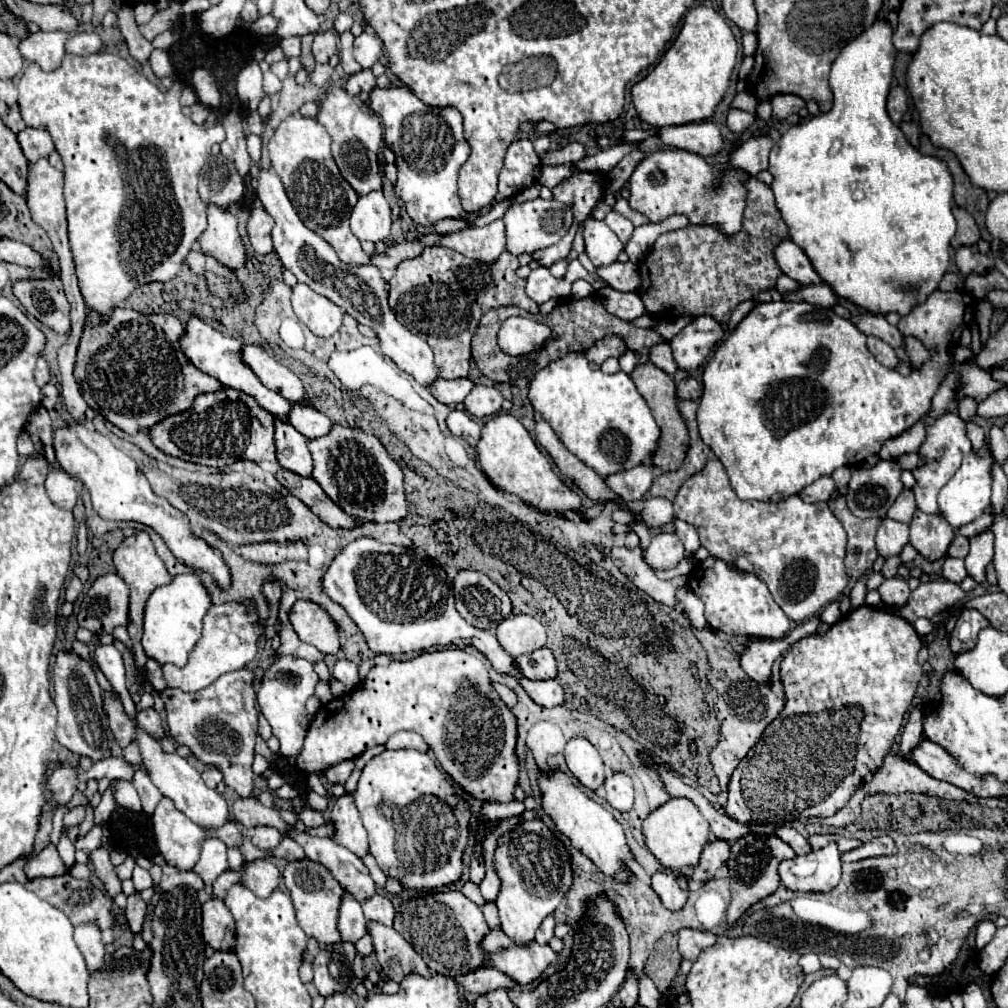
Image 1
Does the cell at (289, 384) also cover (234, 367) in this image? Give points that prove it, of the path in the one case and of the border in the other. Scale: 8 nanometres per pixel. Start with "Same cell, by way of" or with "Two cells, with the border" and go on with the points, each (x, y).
Two cells, with the border (244, 345), (240, 356), (241, 361), (257, 375), (265, 387), (268, 387), (271, 391), (276, 391), (287, 401), (291, 402)

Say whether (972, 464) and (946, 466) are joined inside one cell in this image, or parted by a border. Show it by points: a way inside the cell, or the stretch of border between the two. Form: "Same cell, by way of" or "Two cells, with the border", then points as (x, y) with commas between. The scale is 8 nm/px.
Two cells, with the border (940, 514), (938, 506), (939, 493), (949, 482), (949, 479), (957, 472), (963, 457), (966, 457), (972, 450)

